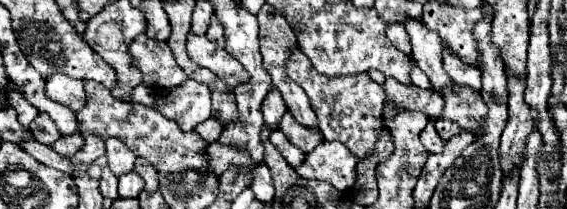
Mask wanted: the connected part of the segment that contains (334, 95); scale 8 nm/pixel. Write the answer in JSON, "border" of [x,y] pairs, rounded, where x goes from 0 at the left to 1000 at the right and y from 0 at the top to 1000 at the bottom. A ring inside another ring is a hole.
{"border":[[[520,230],[513,239],[510,287],[503,297],[503,344],[513,383],[520,383],[545,459],[549,507],[563,565],[563,622],[573,670],[598,670],[612,708],[626,727],[626,746],[644,756],[658,737],[658,689],[668,660],[675,603],[675,411],[661,402],[644,344],[623,364],[573,364],[552,335],[541,268]]]}

